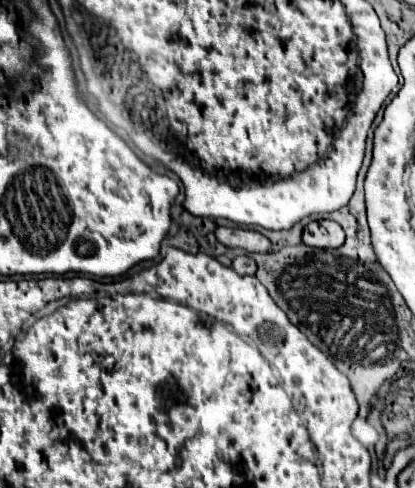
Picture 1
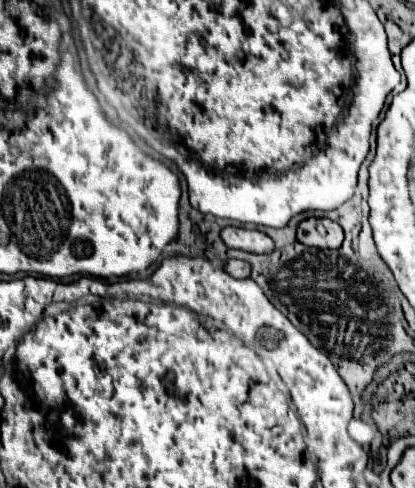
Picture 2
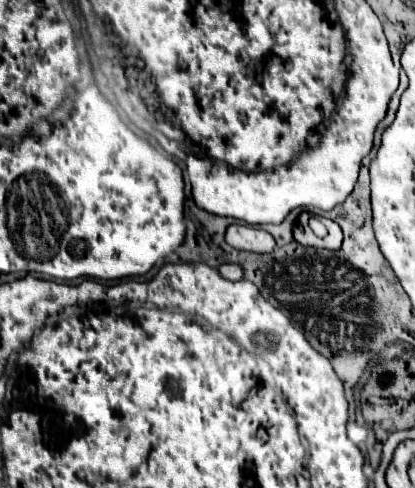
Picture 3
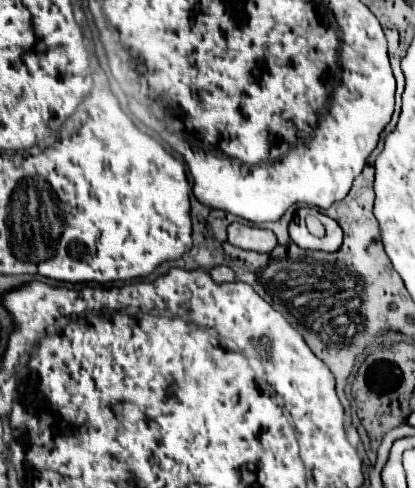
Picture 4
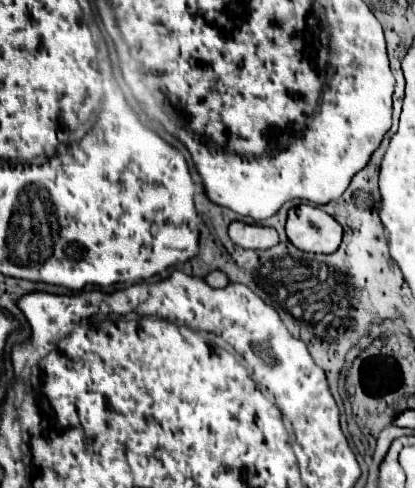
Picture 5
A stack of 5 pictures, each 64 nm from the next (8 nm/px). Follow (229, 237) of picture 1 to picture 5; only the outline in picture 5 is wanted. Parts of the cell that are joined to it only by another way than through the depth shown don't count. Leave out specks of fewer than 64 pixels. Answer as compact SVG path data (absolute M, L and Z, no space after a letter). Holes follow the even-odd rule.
M232 222L230 224L230 238L242 248L264 250L264 248L272 248L278 242L278 232L270 226Z

